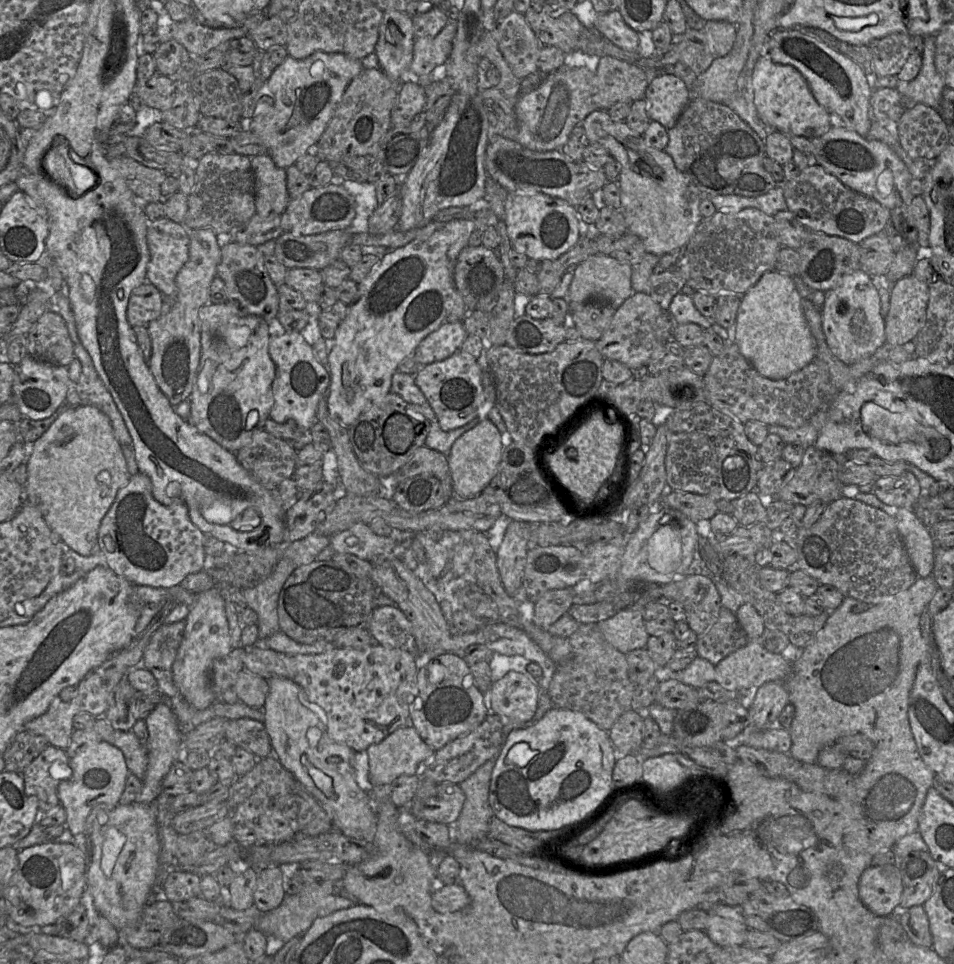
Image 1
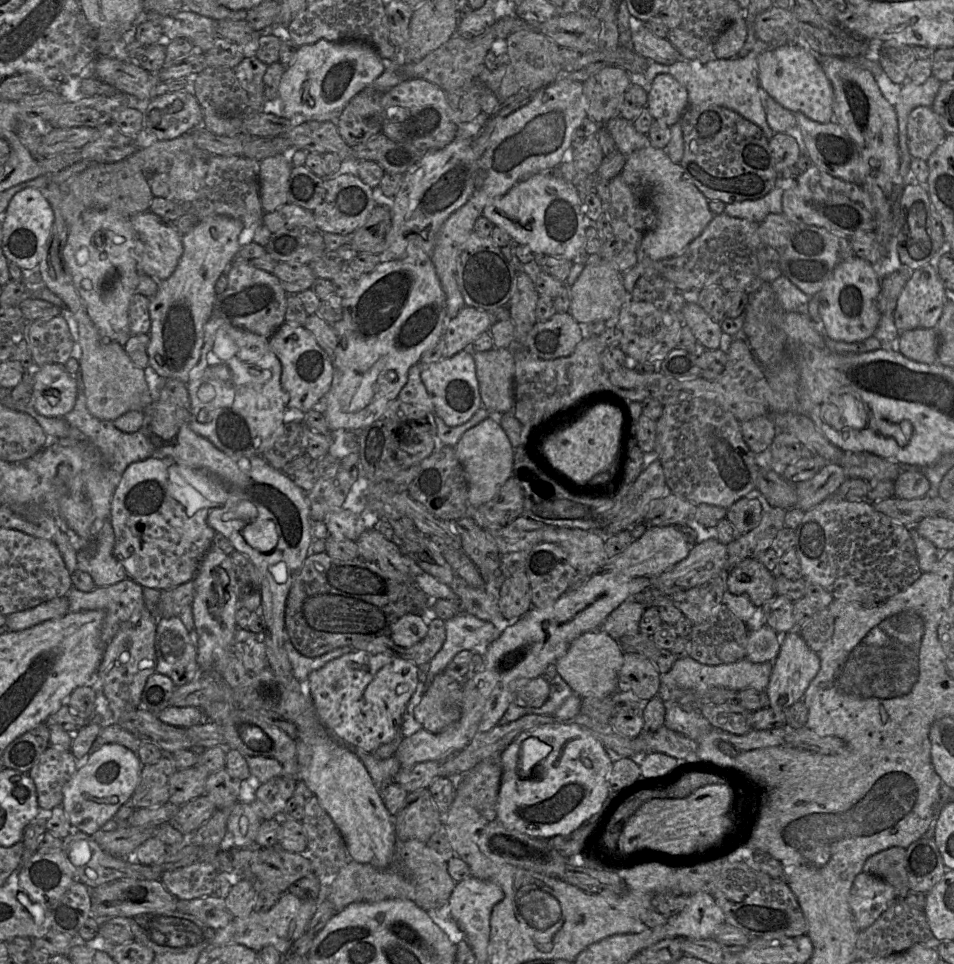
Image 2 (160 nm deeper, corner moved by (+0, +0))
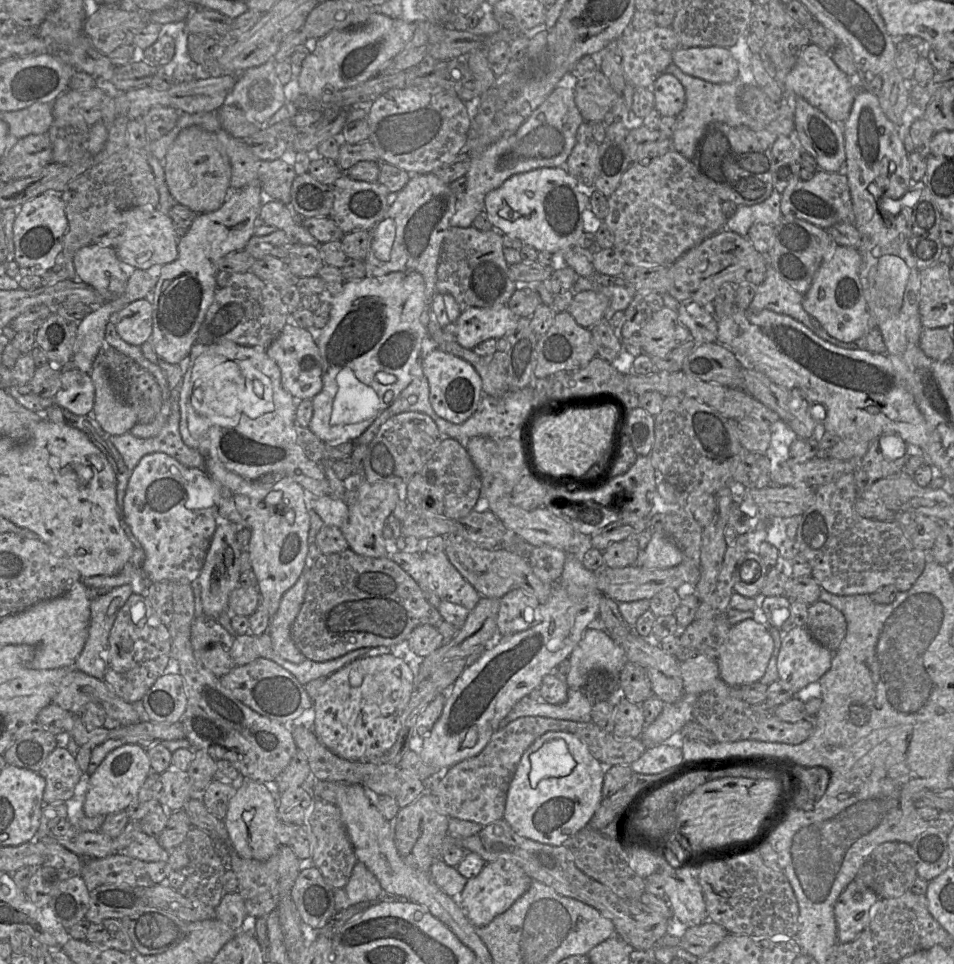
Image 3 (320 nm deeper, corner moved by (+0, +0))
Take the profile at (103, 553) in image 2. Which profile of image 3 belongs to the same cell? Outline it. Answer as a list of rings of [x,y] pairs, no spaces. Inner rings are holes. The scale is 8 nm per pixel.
[[[122,519],[122,529],[134,546],[133,555],[123,569],[115,575],[98,575],[81,578],[86,587],[109,588],[125,584],[138,585],[141,577],[144,577],[142,564],[145,558],[144,550],[138,539],[133,535],[125,519]]]

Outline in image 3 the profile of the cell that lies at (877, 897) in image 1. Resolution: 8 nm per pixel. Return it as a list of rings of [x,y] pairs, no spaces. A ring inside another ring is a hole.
[[[859,880],[847,885],[834,904],[838,943],[852,942],[858,937],[868,925],[879,899]]]

